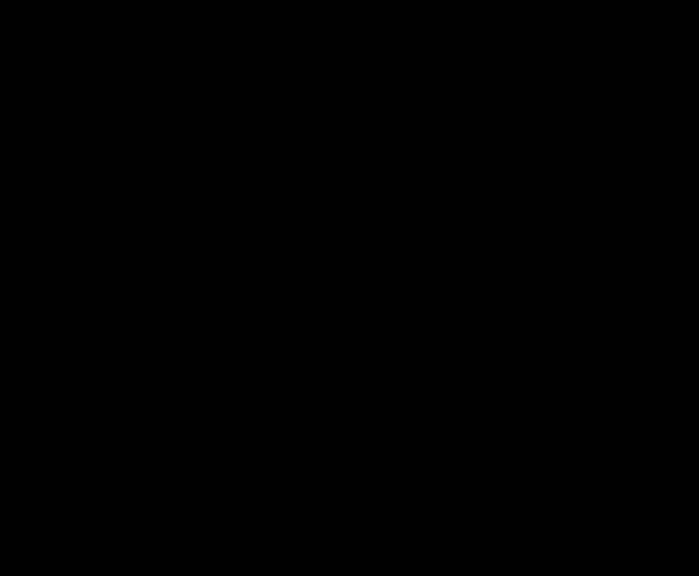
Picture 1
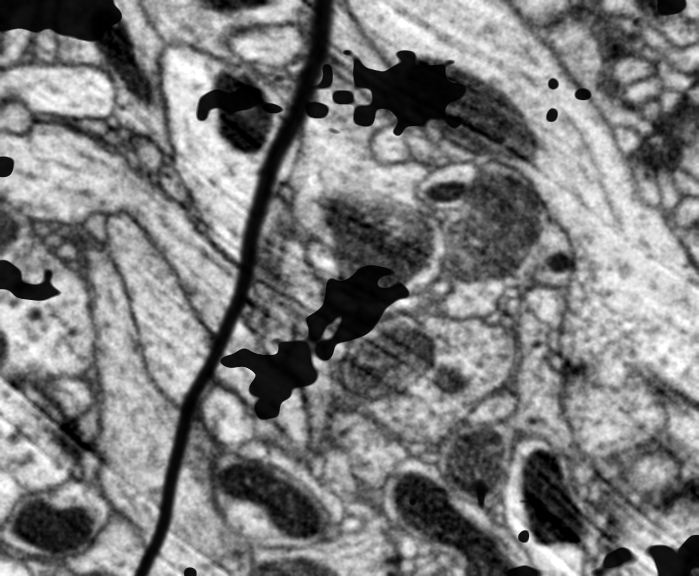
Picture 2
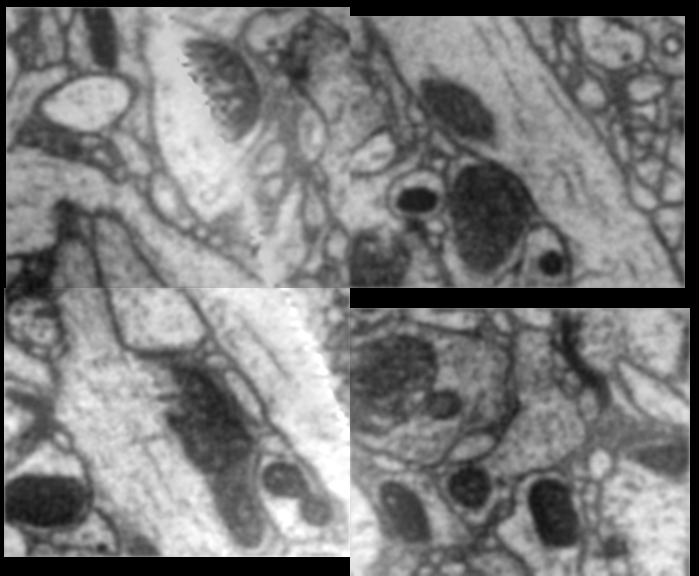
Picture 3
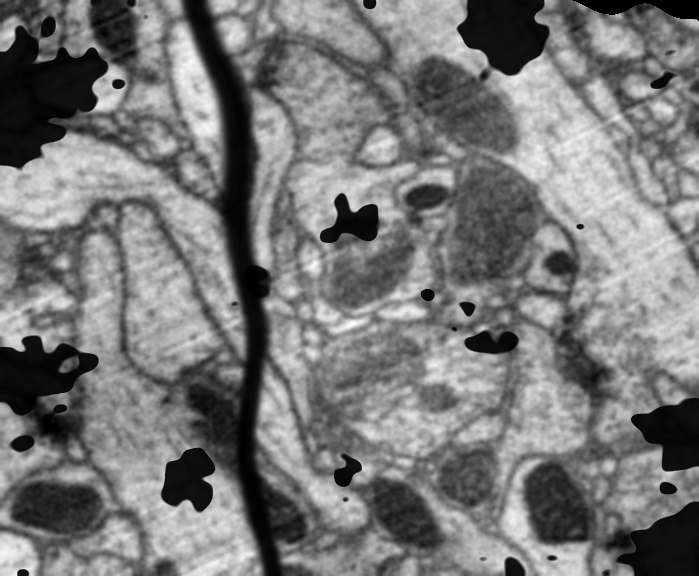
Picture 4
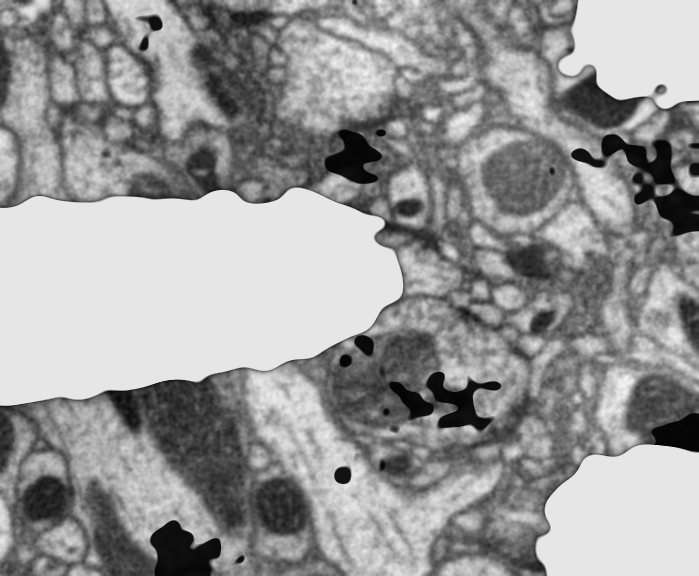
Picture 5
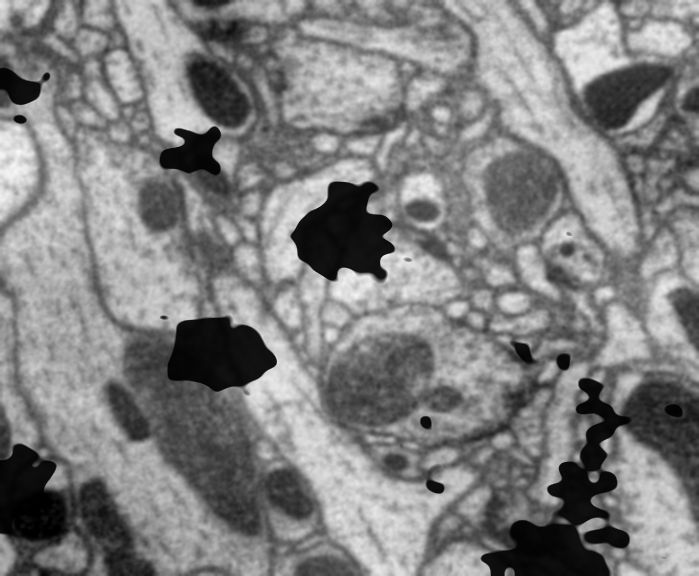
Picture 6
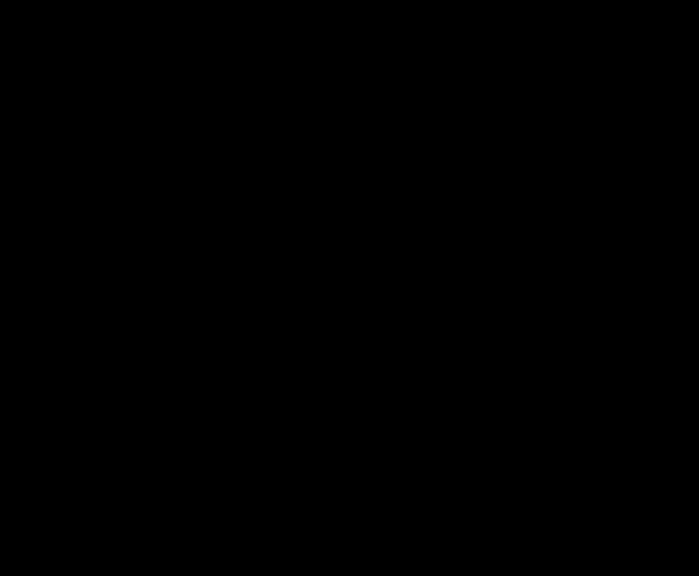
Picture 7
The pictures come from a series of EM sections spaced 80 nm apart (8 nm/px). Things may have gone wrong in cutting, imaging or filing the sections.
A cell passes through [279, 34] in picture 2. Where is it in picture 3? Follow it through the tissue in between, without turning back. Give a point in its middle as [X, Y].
[268, 32]

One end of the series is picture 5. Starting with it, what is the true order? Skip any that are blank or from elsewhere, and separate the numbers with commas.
5, 6, 3, 4, 2

